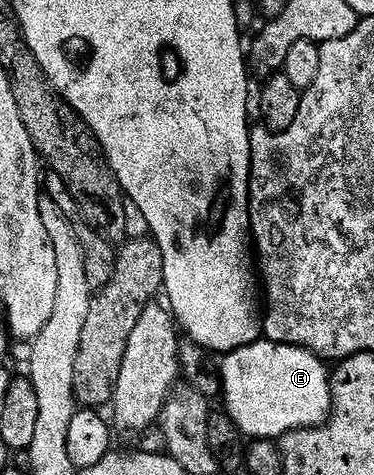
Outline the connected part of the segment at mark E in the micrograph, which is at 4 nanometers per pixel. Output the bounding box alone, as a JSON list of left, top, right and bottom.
[220,339,334,439]

